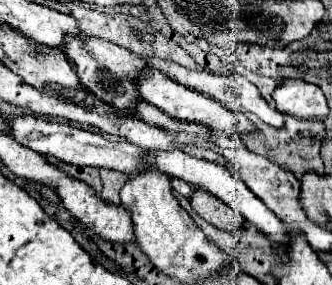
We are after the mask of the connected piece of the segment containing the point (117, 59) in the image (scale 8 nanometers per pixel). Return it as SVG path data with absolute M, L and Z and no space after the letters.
M69 35L65 37L63 51L67 59L75 65L75 71L85 85L87 91L91 91L97 99L101 99L107 105L113 105L119 111L127 111L135 107L135 101L139 99L139 93L135 89L135 75L143 67L143 59L135 53L131 53L125 47L119 47L111 41L103 41L99 37L91 35Z

